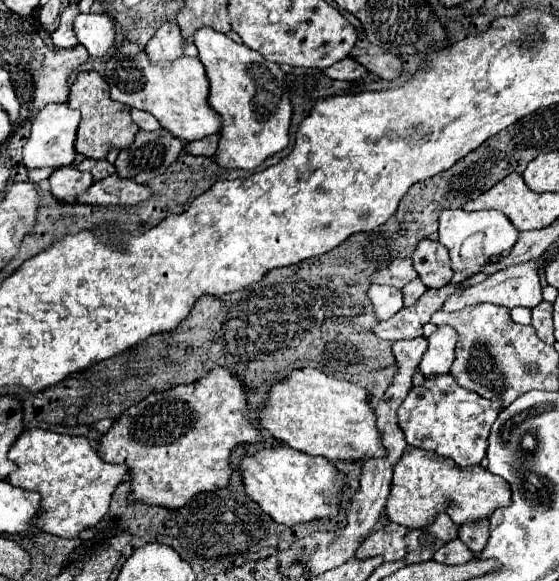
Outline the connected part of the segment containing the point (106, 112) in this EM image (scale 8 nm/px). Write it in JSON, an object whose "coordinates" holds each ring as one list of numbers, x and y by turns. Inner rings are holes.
{"coordinates":[[94,70,80,72,74,80,74,84,70,86,70,96,68,96,66,104,70,108,78,108,82,112,78,138,76,138,76,150,78,150,78,154,82,154,86,158,106,158,110,148,118,148,118,150,130,148,134,142,134,136,138,132,138,126,130,118,130,110,126,106,122,106,120,102,112,102,112,98,108,96,108,90,110,88,108,88,106,80]]}

